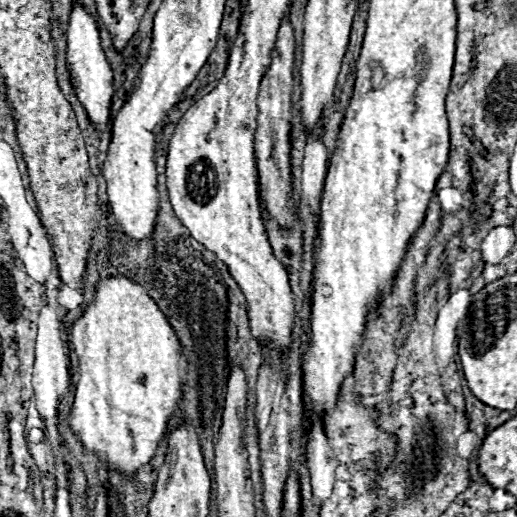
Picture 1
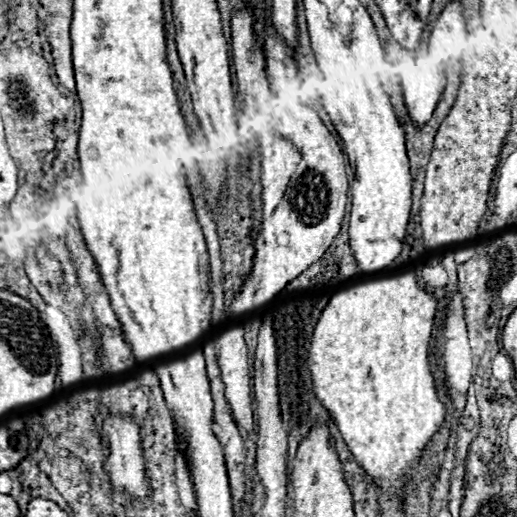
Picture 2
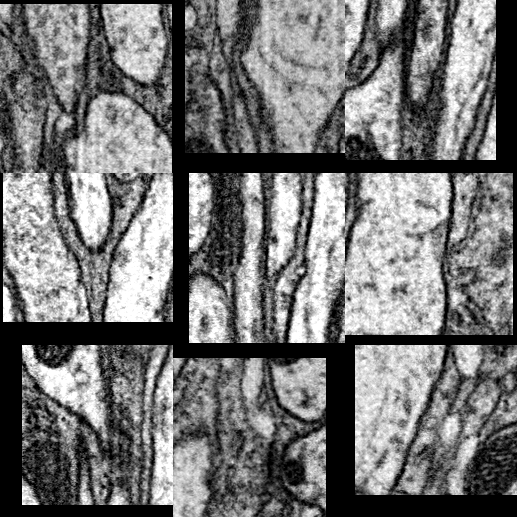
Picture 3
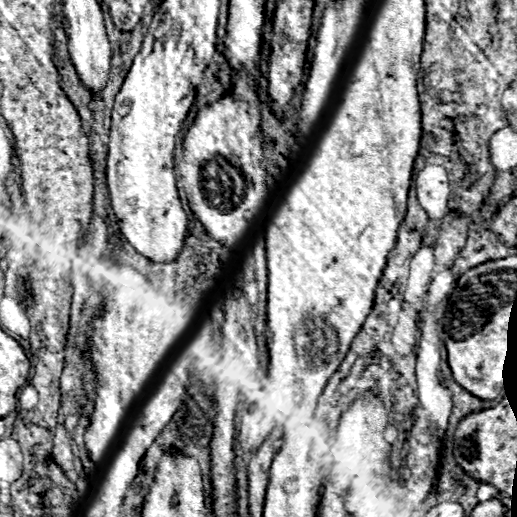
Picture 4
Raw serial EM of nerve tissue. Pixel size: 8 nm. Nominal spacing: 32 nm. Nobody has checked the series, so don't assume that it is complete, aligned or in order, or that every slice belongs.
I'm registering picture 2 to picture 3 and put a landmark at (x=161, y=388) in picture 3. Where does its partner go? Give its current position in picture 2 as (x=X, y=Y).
(x=204, y=251)

